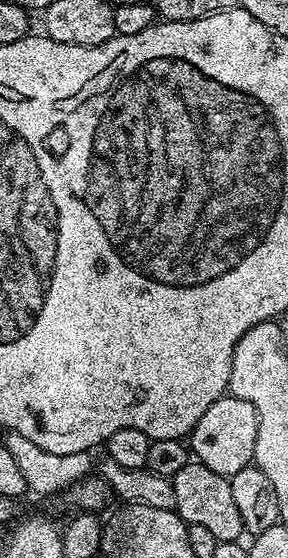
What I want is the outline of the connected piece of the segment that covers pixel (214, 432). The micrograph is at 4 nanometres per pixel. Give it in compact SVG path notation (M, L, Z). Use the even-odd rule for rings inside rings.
M225 395L206 407L206 415L198 419L190 434L190 453L201 465L218 475L232 478L242 467L253 464L258 439L258 415L246 399Z

